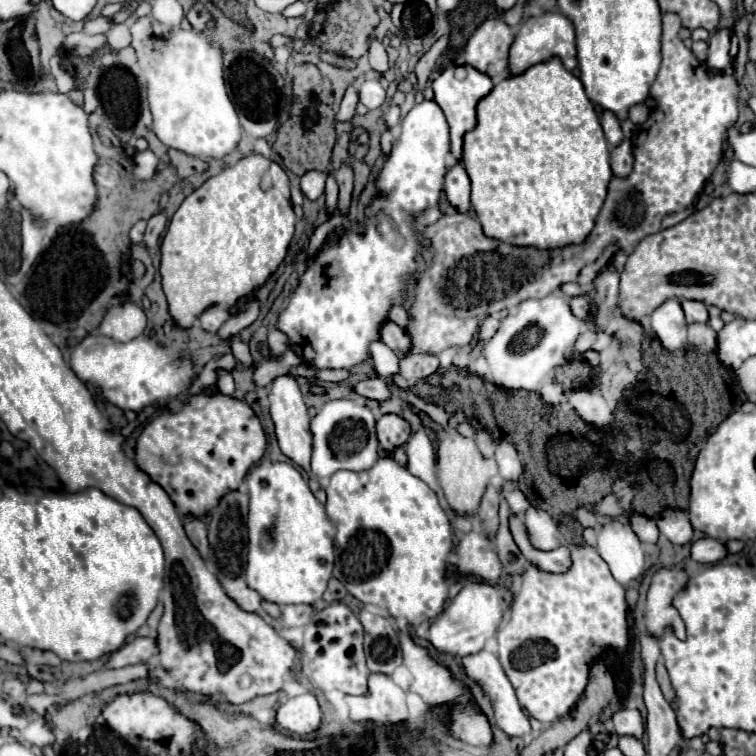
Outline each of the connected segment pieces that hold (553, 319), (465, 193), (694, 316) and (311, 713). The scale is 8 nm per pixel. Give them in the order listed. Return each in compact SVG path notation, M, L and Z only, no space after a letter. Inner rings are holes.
M554 291L542 299L528 299L502 319L496 335L484 343L484 357L490 363L494 383L504 389L538 391L540 381L564 363L564 353L576 343L584 323L572 317L570 299L562 291Z
M454 163L448 173L446 173L446 183L444 183L444 191L448 201L460 211L466 213L470 209L470 179L468 173L464 171L462 163Z
M682 301L682 311L686 317L686 323L706 323L708 321L708 311L704 303L698 301Z
M312 693L292 697L278 709L276 715L282 731L298 737L306 737L306 729L316 731L320 725L320 705Z

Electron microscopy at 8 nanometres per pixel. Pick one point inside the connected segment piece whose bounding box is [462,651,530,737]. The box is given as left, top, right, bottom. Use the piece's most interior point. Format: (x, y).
(484, 668)

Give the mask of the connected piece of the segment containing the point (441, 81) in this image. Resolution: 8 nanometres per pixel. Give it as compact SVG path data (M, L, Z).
M458 65L454 69L444 69L434 81L434 101L440 105L440 109L446 115L446 121L450 125L450 143L452 143L452 153L456 159L462 155L462 137L466 131L474 129L476 125L476 103L492 91L492 79L472 65Z

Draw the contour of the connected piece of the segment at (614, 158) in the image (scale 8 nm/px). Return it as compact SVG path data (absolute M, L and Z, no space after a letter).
M624 139L620 145L612 147L610 163L612 163L614 175L626 177L632 171L632 161L634 161L634 157L632 157L632 143L630 143L630 139Z

